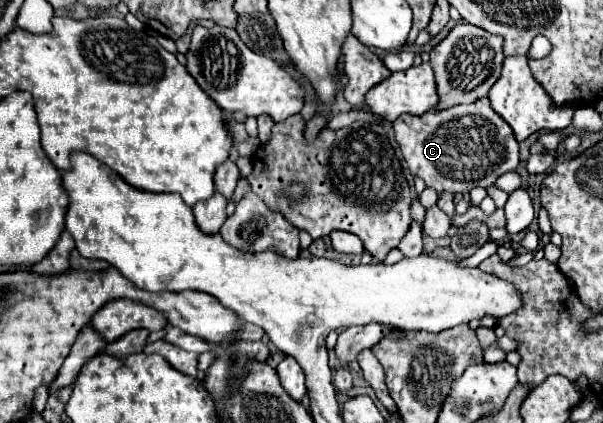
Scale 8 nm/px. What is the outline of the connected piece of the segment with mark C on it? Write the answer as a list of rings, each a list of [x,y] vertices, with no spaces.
[[[485,97],[471,105],[427,111],[421,117],[401,115],[393,129],[411,175],[421,177],[437,193],[463,193],[473,187],[489,187],[499,175],[515,171],[519,165],[519,143],[513,137],[513,129],[491,109]]]

